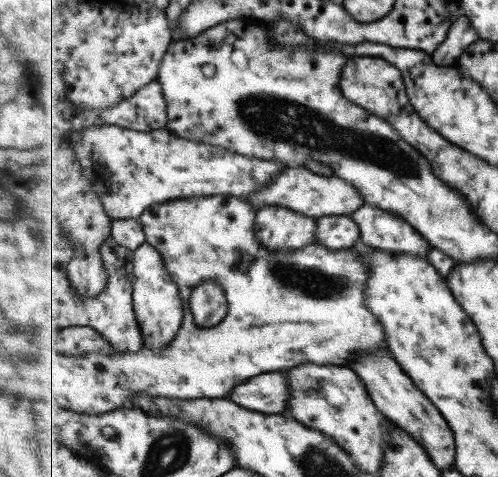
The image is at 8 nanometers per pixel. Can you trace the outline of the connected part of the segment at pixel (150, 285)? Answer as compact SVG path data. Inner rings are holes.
M147 241L135 252L134 259L134 308L137 320L140 321L144 333L145 347L152 348L154 352L169 347L184 323L184 299L180 295L177 281L173 279L172 273L168 271L164 256L159 249L153 247Z

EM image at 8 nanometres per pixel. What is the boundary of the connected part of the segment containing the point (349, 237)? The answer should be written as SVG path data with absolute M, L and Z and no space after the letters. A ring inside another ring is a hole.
M325 216L317 222L315 242L330 249L353 249L361 241L359 224L347 216Z

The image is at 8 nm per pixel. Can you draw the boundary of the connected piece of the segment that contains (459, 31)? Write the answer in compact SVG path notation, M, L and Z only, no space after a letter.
M465 14L451 26L447 40L431 55L435 64L447 67L455 66L456 61L465 53L471 44L479 41L481 36L473 28Z

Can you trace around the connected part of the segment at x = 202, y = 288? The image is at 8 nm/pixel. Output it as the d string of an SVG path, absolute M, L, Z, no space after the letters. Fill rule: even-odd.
M215 281L199 284L190 299L195 323L202 327L217 327L228 316L229 302L224 288Z

